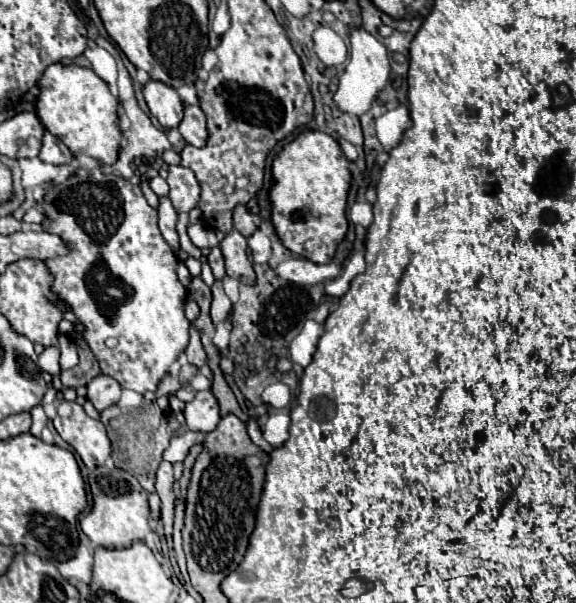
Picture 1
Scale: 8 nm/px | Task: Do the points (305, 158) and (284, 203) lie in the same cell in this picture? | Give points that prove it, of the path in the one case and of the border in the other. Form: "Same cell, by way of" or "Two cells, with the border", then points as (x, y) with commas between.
Same cell, by way of (298, 183)

